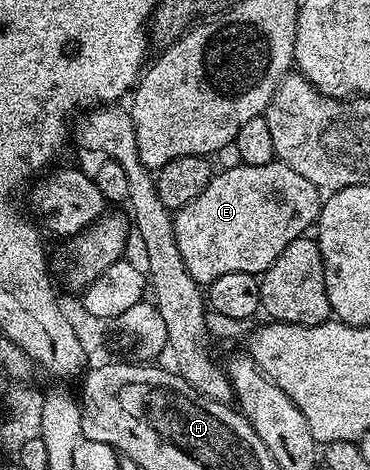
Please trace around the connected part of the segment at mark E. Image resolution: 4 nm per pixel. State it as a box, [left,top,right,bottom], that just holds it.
[172,159,323,286]

